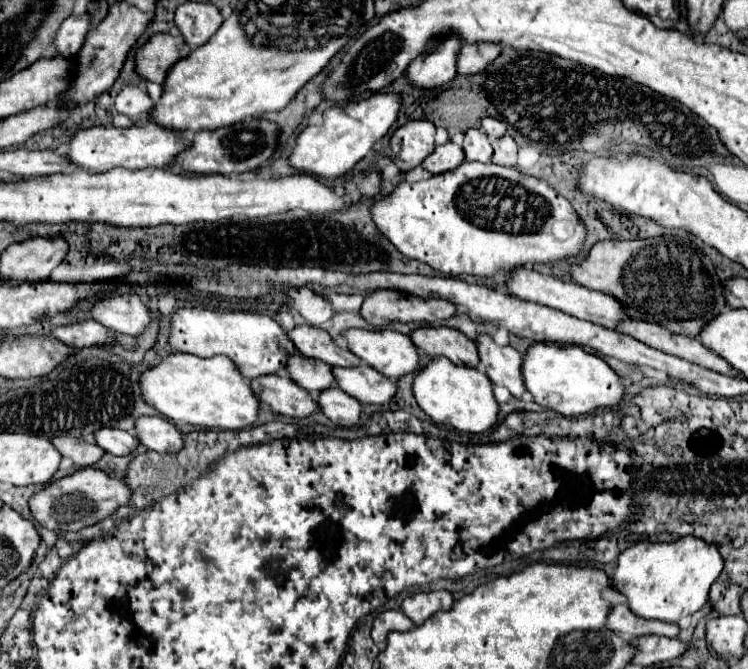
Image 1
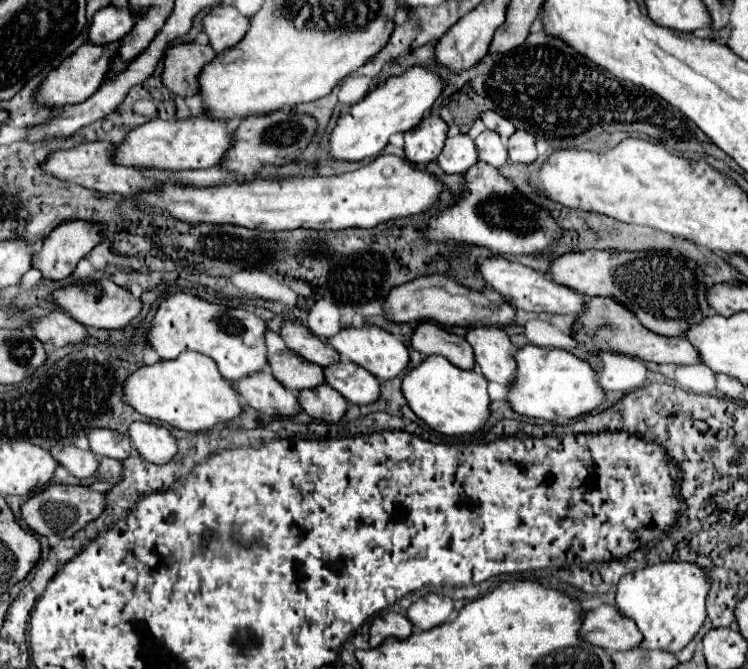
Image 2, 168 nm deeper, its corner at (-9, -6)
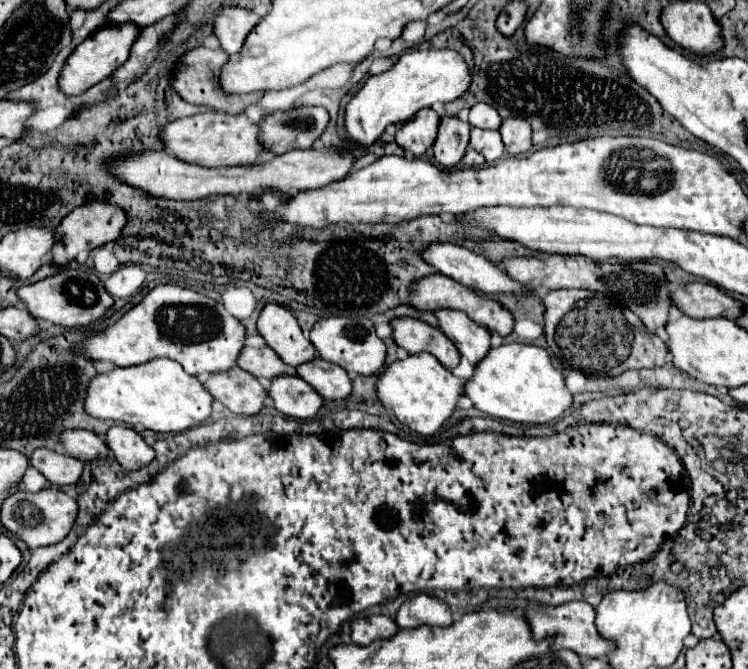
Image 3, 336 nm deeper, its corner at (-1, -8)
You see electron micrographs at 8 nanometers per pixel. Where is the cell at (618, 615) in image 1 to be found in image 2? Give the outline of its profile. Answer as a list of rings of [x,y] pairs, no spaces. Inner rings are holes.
[[[602,604],[600,608],[588,610],[584,614],[584,622],[580,628],[582,638],[586,638],[590,644],[600,646],[608,652],[616,650],[630,650],[640,644],[642,634],[638,632],[638,626],[616,606]]]

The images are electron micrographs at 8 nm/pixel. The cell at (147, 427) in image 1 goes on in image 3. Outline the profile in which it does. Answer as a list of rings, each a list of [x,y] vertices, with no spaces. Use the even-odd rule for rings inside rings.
[[[112,426],[106,432],[104,442],[114,452],[118,464],[126,470],[140,470],[156,456],[154,450],[142,440],[142,436],[126,426]]]

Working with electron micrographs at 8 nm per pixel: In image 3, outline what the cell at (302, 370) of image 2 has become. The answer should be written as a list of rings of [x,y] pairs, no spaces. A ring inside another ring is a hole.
[[[250,346],[242,348],[236,364],[240,368],[244,368],[246,372],[250,372],[252,376],[262,378],[262,380],[272,380],[280,374],[294,374],[296,372],[292,366],[284,364],[268,346],[264,346],[264,348],[250,348]]]

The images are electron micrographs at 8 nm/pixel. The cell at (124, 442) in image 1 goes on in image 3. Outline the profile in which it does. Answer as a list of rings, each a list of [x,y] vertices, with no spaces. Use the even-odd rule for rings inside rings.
[[[64,430],[64,432],[60,432],[58,442],[64,446],[68,456],[74,456],[84,462],[94,460],[96,456],[108,454],[104,440],[88,430]]]

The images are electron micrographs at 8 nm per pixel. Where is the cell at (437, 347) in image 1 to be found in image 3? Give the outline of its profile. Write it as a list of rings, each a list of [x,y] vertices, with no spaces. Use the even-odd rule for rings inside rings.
[[[394,318],[390,322],[392,326],[392,338],[394,342],[404,348],[408,354],[418,352],[430,352],[438,358],[438,362],[446,368],[454,368],[460,362],[460,354],[456,346],[438,330],[432,326],[426,326],[426,322],[416,318]]]

